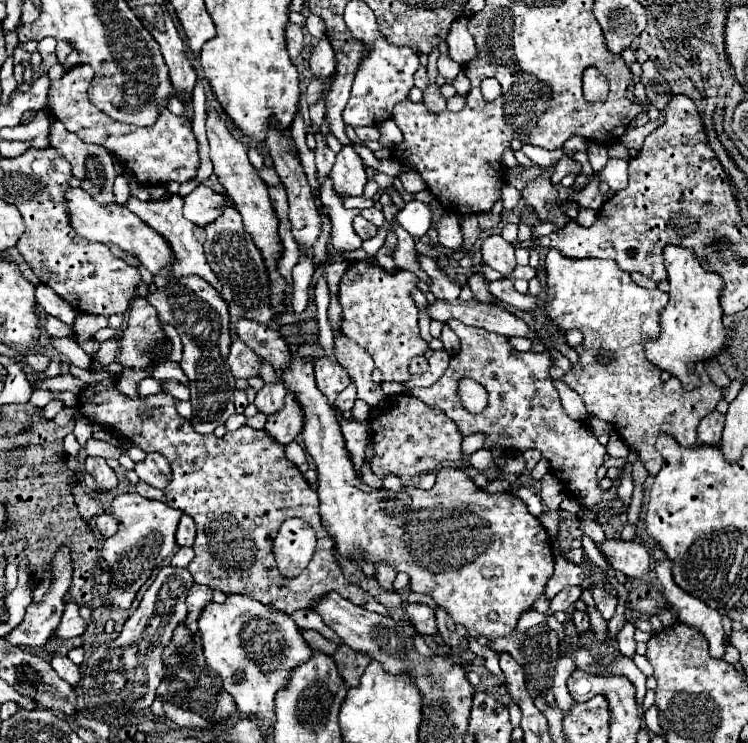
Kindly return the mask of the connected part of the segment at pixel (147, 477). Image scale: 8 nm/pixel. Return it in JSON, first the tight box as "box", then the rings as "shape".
{"box":[134,454,172,490],"shape":[[[146,454],[146,458],[138,462],[134,470],[142,482],[146,482],[148,486],[160,488],[160,490],[168,486],[168,478],[172,474],[166,458],[160,454]]]}

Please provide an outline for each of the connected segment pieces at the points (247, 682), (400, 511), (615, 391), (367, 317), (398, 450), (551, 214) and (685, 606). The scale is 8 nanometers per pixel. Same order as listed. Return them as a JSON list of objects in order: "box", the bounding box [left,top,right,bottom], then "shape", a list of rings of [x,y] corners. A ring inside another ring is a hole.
[{"box":[198,596,312,720],"shape":[[[228,596],[226,602],[210,602],[198,618],[200,636],[204,642],[204,656],[212,670],[216,670],[224,682],[224,690],[234,698],[238,710],[248,718],[272,720],[274,718],[274,696],[288,684],[294,668],[312,658],[312,648],[302,636],[302,630],[286,612],[272,612],[258,600],[246,596]]]},{"box":[282,342,554,640],"shape":[[[288,342],[288,346],[292,352],[292,362],[282,374],[282,384],[294,394],[304,412],[302,440],[318,472],[316,492],[320,498],[320,516],[336,542],[338,554],[348,558],[352,550],[362,550],[366,560],[374,566],[378,562],[388,562],[398,572],[406,572],[410,576],[410,590],[432,596],[456,624],[466,626],[472,638],[482,634],[492,640],[510,634],[516,628],[518,618],[538,600],[554,570],[552,542],[538,518],[534,518],[526,510],[526,504],[514,494],[486,494],[462,470],[456,468],[440,470],[432,490],[404,488],[402,492],[392,492],[384,488],[372,490],[370,486],[362,484],[360,478],[356,478],[350,454],[344,446],[344,436],[336,418],[338,414],[328,404],[328,398],[324,398],[324,394],[320,394],[316,388],[314,362],[296,354],[298,344]],[[490,612],[496,612],[498,620],[488,620]]]},{"box":[546,250,722,476],"shape":[[[550,250],[546,256],[546,316],[552,320],[552,324],[560,330],[580,330],[584,334],[582,346],[584,352],[580,354],[580,362],[564,374],[564,384],[580,394],[580,398],[586,404],[588,414],[594,414],[600,420],[606,420],[614,424],[616,432],[622,436],[622,440],[634,448],[640,454],[640,460],[644,468],[656,476],[663,466],[663,459],[656,452],[656,438],[660,434],[672,436],[680,446],[694,446],[696,444],[696,428],[704,414],[710,414],[716,410],[718,400],[722,398],[722,390],[708,378],[704,364],[700,362],[696,366],[696,372],[702,378],[700,388],[686,392],[682,384],[676,378],[670,378],[668,382],[662,382],[660,376],[654,376],[654,366],[644,358],[642,342],[646,338],[656,338],[658,334],[658,322],[660,322],[660,310],[668,304],[668,294],[654,288],[646,290],[632,282],[628,272],[622,272],[612,260],[596,260],[596,258],[584,258],[584,260],[572,260],[564,258],[560,252]]]},{"box":[340,262,428,382],"shape":[[[374,262],[350,264],[348,274],[340,282],[340,328],[348,338],[368,350],[384,382],[408,382],[410,360],[428,350],[428,344],[418,336],[418,308],[410,296],[416,282],[414,272],[396,270],[388,274]]]},{"box":[368,394,462,482],"shape":[[[410,394],[386,396],[384,400],[380,400],[370,412],[368,426],[372,430],[370,440],[374,450],[368,466],[378,478],[394,474],[408,482],[418,474],[436,472],[448,464],[462,460],[462,438],[456,426],[448,422],[448,418],[440,414],[440,410],[428,410],[424,402]]]},{"box":[522,168,566,228],"shape":[[[546,168],[544,174],[538,180],[528,184],[522,192],[522,198],[526,200],[528,206],[534,208],[534,214],[538,216],[540,222],[552,222],[558,228],[562,228],[566,224],[566,218],[558,216],[560,214],[560,208],[558,208],[558,202],[556,202],[558,192],[550,182],[552,170],[554,168]]]},{"box":[656,560,728,658],"shape":[[[668,560],[660,562],[656,566],[656,578],[664,586],[666,600],[678,610],[680,622],[698,628],[710,644],[710,656],[722,658],[728,642],[726,642],[726,634],[724,634],[722,624],[720,624],[720,614],[676,586],[676,582],[672,580],[672,562],[668,562]]]}]

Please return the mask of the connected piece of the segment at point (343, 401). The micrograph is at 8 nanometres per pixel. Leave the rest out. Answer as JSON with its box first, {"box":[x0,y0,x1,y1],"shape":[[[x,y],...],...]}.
{"box":[334,386,356,412],"shape":[[[348,386],[336,400],[334,400],[334,406],[340,410],[340,412],[344,412],[344,410],[352,410],[352,406],[354,406],[354,400],[356,400],[356,386]]]}

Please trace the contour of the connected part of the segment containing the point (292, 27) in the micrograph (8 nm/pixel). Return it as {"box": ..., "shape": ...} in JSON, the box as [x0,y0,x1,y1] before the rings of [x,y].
{"box":[286,24,304,60],"shape":[[[286,24],[286,46],[288,46],[288,54],[290,60],[296,60],[304,48],[302,44],[302,28],[296,24]]]}

